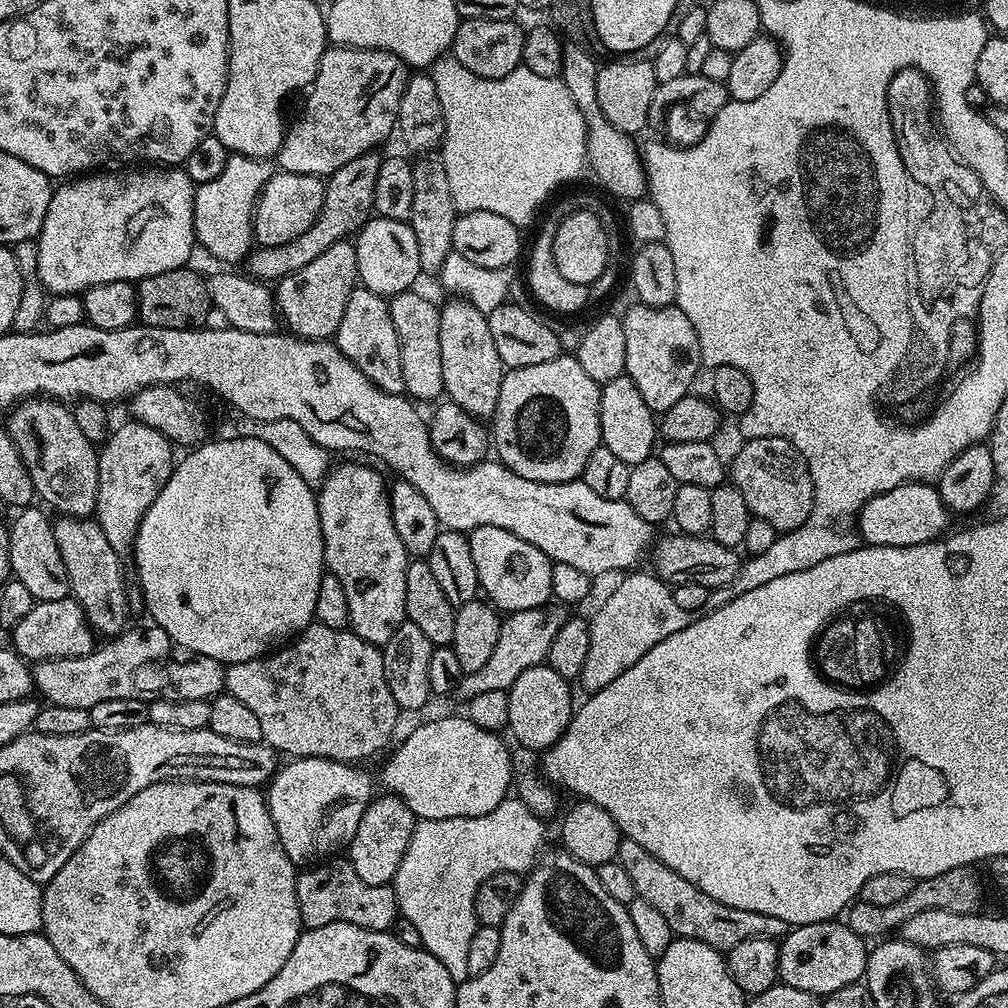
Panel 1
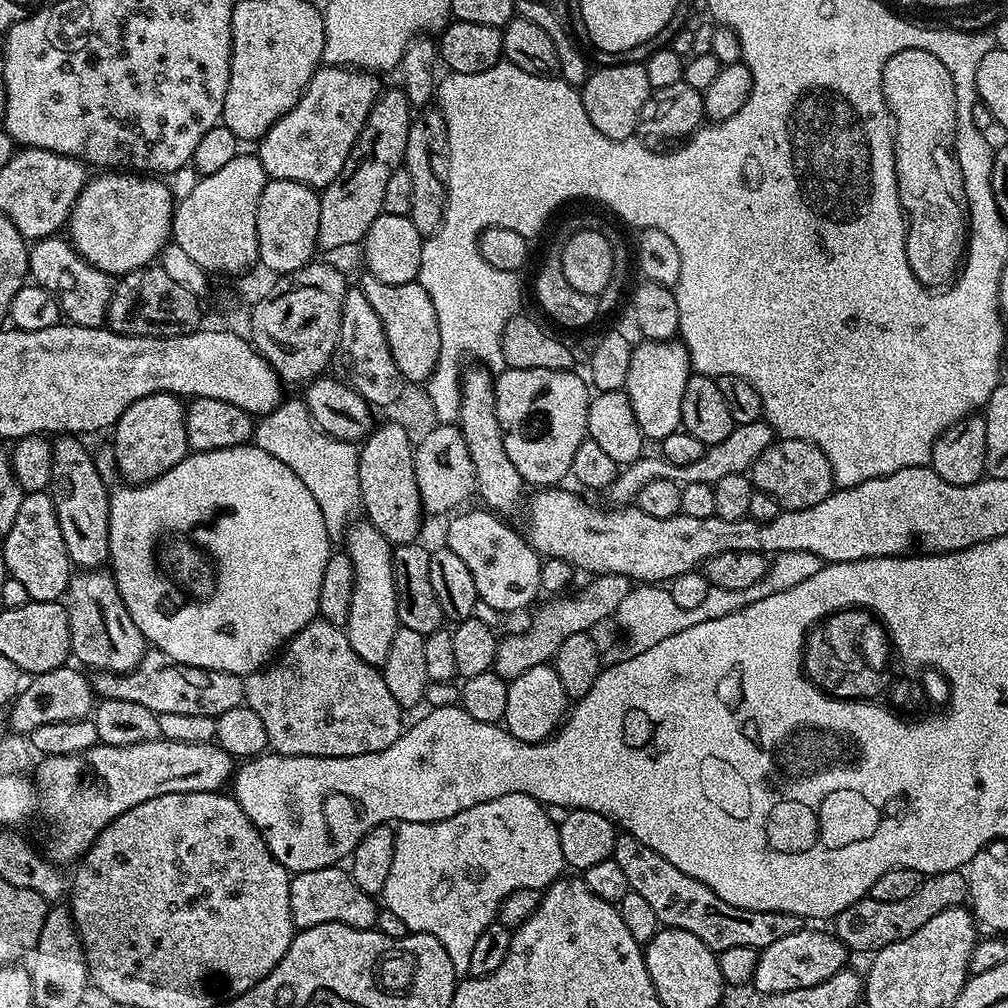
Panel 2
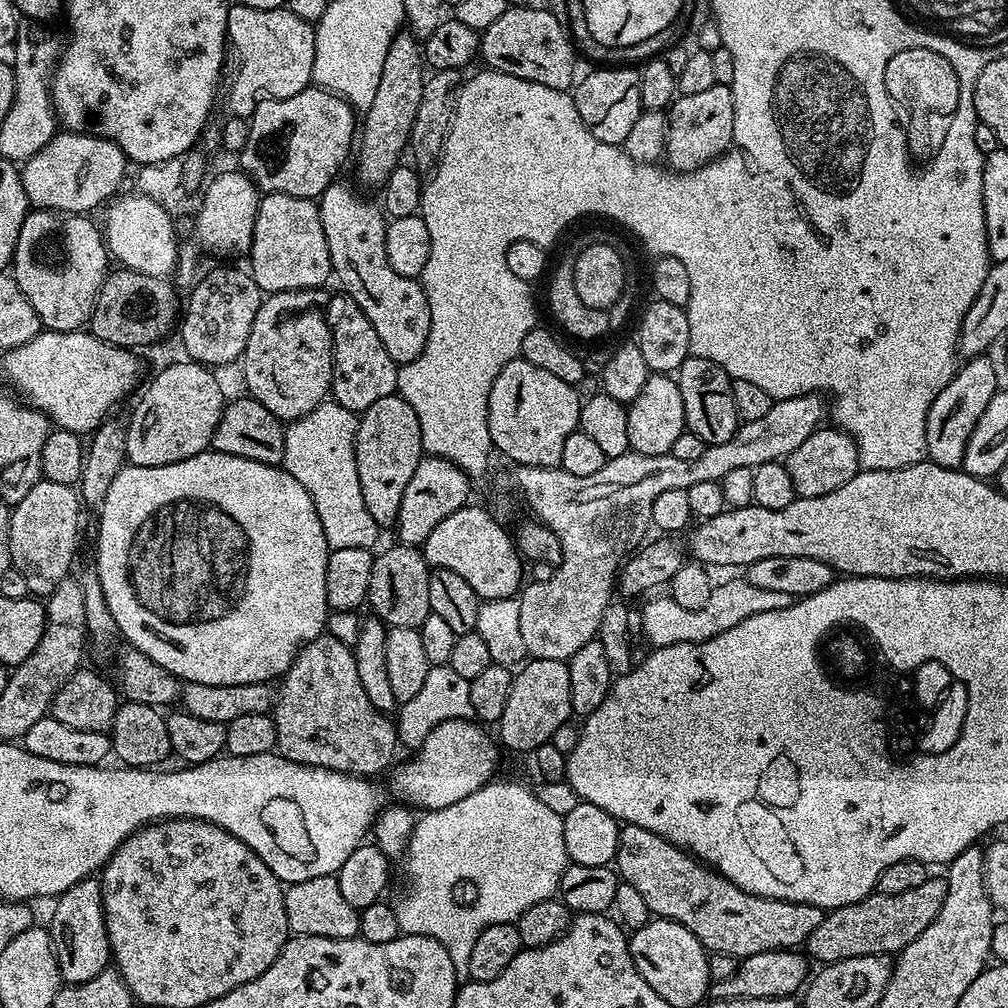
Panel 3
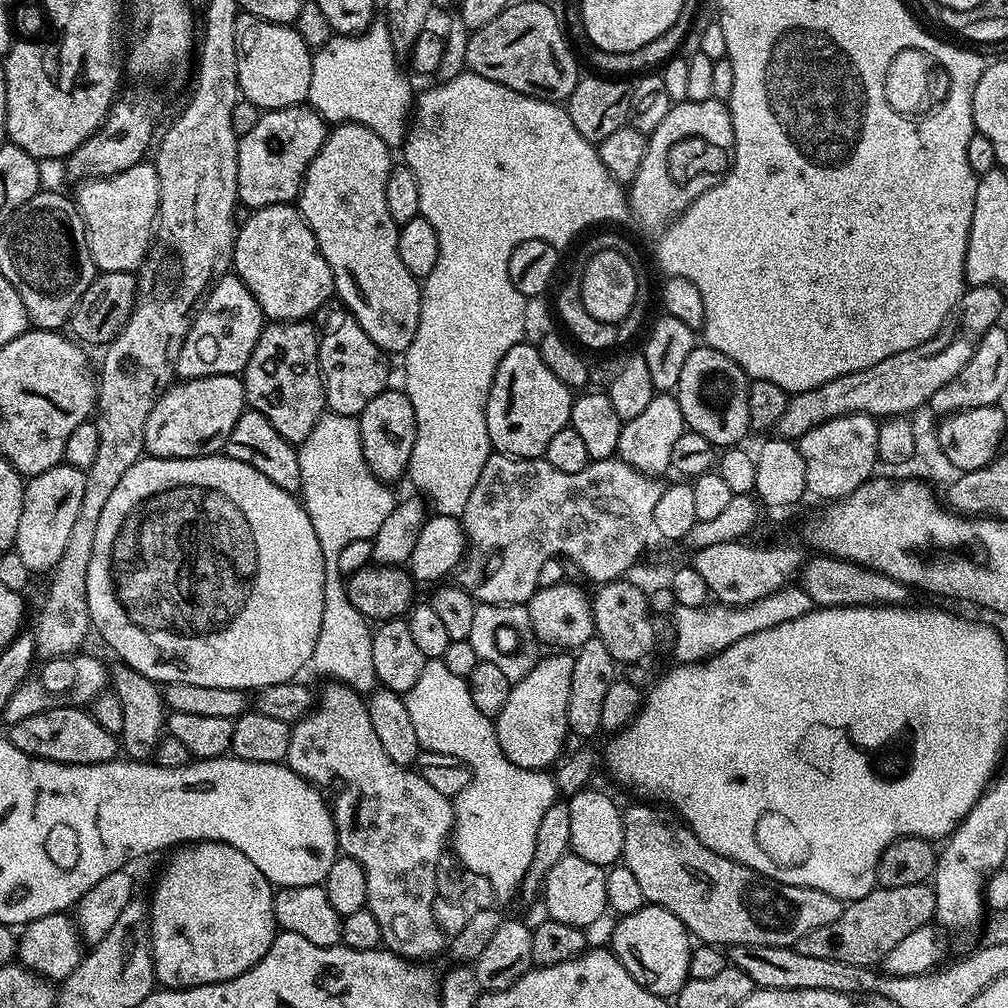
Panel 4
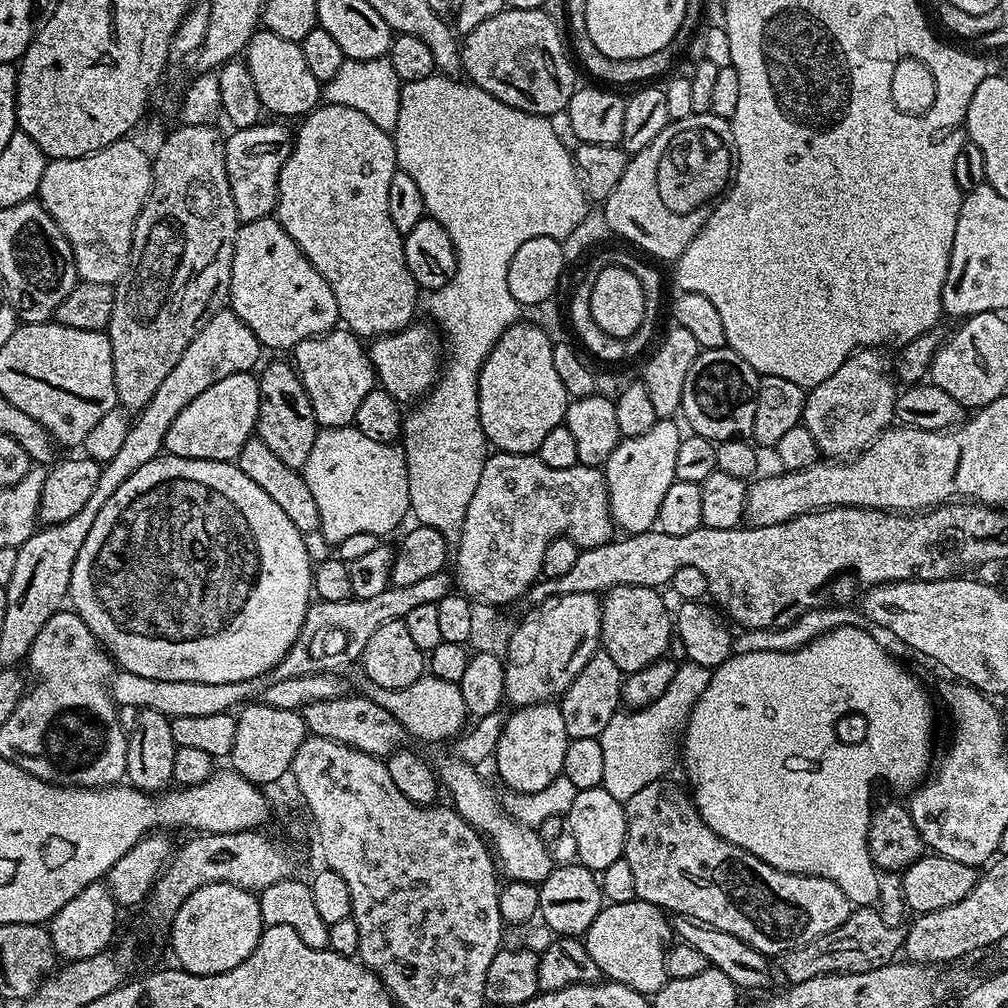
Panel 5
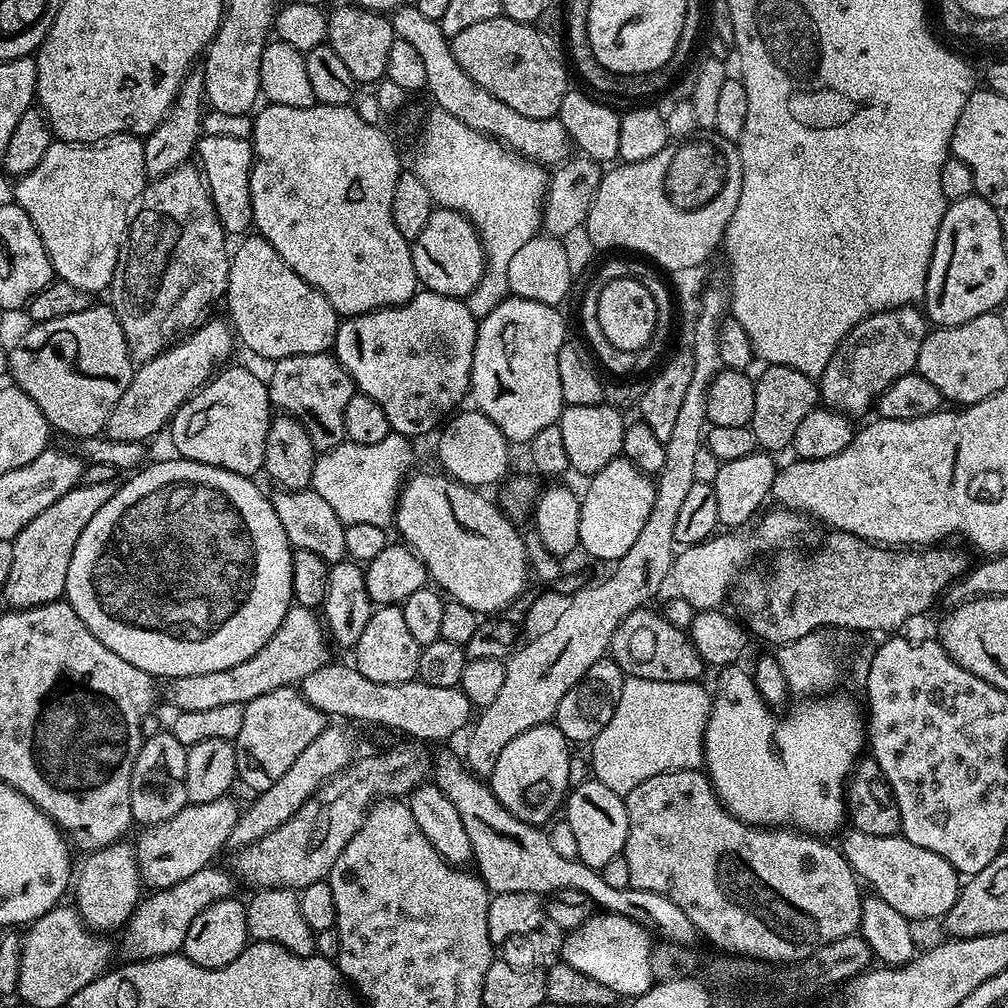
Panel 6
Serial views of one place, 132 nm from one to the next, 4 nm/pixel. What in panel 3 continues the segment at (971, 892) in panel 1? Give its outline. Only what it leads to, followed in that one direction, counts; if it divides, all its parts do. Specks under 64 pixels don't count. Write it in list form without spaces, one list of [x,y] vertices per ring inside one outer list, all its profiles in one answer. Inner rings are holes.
[[[932,874],[926,882],[922,882],[922,886],[914,886],[914,890],[906,890],[902,894],[882,894],[873,891],[871,896],[862,898],[858,902],[850,902],[850,906],[831,909],[822,918],[822,922],[818,922],[817,928],[808,935],[806,949],[808,948],[809,953],[807,952],[807,955],[813,961],[820,960],[819,963],[825,965],[842,962],[846,958],[898,954],[910,942],[914,942],[914,938],[918,938],[918,934],[922,934],[922,930],[926,930],[930,922],[934,922],[938,910],[942,910],[944,905],[947,885],[947,879],[940,877],[939,880],[936,874]]]

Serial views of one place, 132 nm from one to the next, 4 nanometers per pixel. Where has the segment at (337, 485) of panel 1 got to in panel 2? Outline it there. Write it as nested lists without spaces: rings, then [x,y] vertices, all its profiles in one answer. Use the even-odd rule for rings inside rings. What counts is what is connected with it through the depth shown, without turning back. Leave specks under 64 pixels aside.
[[[367,522],[353,523],[346,533],[347,540],[346,551],[350,562],[354,562],[354,598],[350,601],[350,618],[346,625],[350,646],[354,646],[354,654],[358,654],[362,662],[383,666],[386,654],[390,654],[390,642],[394,642],[394,634],[400,627],[392,573],[394,545]]]

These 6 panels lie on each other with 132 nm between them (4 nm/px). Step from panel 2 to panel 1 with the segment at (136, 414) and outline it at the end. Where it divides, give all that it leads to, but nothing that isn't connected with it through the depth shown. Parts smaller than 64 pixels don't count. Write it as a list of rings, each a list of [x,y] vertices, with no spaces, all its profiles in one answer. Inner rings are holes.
[[[131,418],[120,429],[113,431],[104,440],[98,455],[98,498],[94,519],[96,525],[106,534],[110,546],[120,557],[131,553],[136,542],[138,526],[154,498],[166,486],[174,467],[172,441],[166,439],[154,426],[146,426],[140,420]]]

